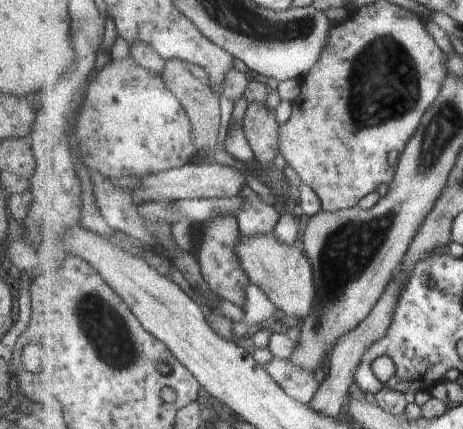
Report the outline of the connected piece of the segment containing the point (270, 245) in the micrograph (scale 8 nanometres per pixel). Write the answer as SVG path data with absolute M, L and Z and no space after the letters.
M275 233L253 235L253 237L245 237L243 234L237 253L249 279L269 294L278 309L283 310L288 316L300 317L301 321L307 319L311 311L315 311L315 299L319 295L315 281L316 271L309 256L297 245L281 241Z

